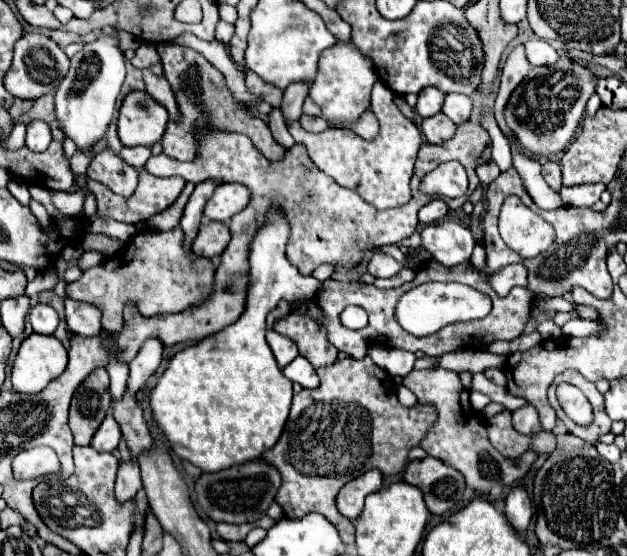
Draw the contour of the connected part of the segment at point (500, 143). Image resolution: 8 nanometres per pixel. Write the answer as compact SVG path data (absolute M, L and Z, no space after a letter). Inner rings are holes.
M482 112L482 126L488 130L490 140L492 140L492 160L498 164L502 172L508 170L512 166L512 152L510 152L508 138L500 132L494 116L488 112Z

